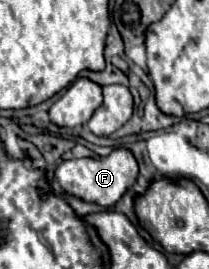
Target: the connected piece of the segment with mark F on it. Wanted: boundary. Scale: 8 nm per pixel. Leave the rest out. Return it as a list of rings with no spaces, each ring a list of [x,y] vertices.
[[[115,148],[109,156],[103,158],[73,158],[63,160],[55,170],[55,180],[63,188],[65,194],[77,196],[85,202],[95,202],[101,206],[115,204],[125,190],[137,180],[137,160],[131,150]]]

